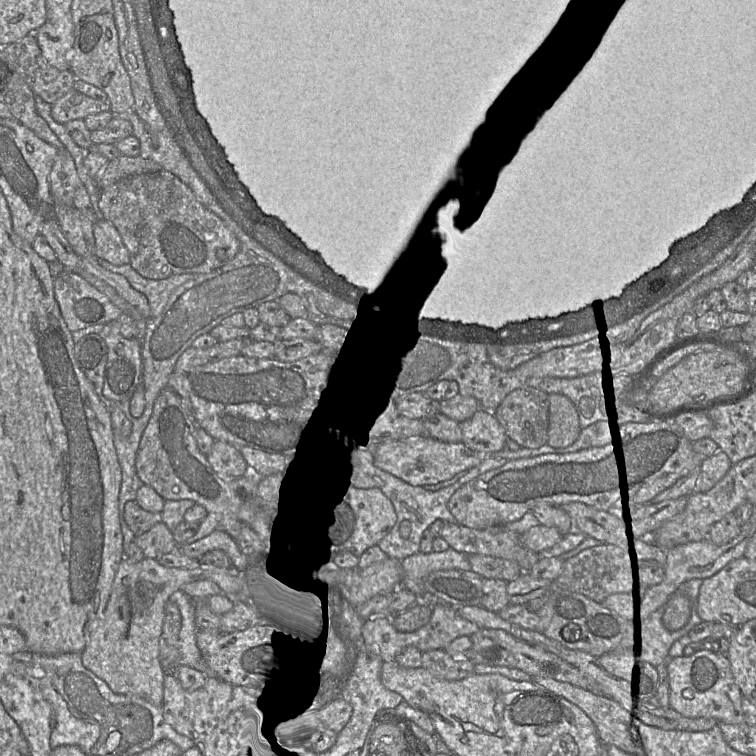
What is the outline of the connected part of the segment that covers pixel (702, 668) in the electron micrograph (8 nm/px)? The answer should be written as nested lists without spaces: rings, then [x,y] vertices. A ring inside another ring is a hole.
[[[704,648],[689,656],[678,656],[667,666],[670,707],[686,718],[713,718],[719,723],[744,722],[743,696],[735,683],[730,662],[725,655]]]

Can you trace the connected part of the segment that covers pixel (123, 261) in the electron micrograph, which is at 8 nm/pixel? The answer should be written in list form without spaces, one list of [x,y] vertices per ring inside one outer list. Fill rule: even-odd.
[[[106,219],[93,224],[95,256],[107,262],[122,266],[130,263],[130,254],[115,226]]]

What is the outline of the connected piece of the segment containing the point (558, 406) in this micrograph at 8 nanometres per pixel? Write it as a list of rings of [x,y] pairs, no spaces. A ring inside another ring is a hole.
[[[549,394],[547,443],[555,448],[572,445],[581,431],[579,414],[574,403],[562,394]]]

